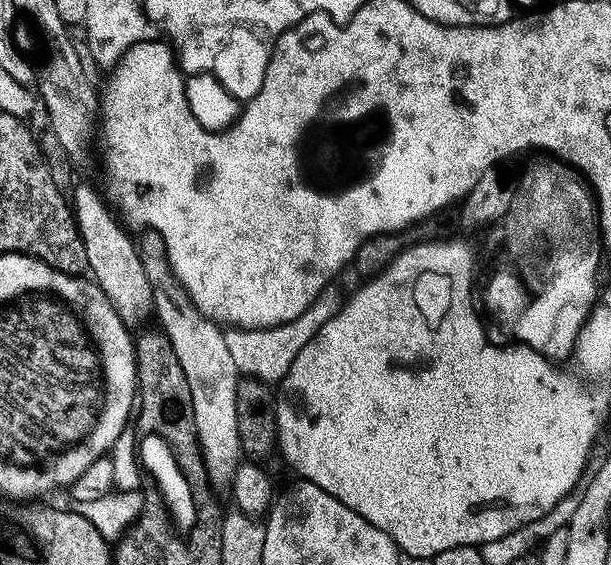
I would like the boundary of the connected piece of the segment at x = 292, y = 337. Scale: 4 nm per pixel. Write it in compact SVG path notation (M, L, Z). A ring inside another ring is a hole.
M328 285L319 293L319 297L305 312L287 324L277 325L271 329L241 329L231 327L224 332L225 346L236 364L238 372L256 381L268 383L282 382L286 377L291 361L315 337L316 331L342 309L344 294L335 285Z

